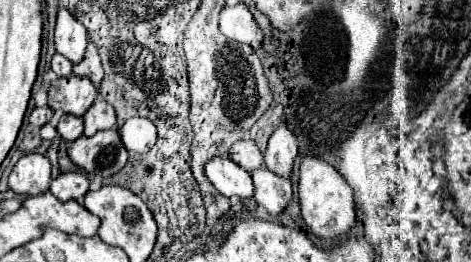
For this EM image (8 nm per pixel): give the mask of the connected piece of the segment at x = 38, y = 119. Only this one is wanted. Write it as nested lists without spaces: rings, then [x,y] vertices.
[[[44,106],[44,108],[34,108],[34,110],[32,110],[32,114],[28,116],[28,122],[30,122],[30,126],[42,128],[44,124],[48,124],[48,122],[50,122],[52,114],[54,114],[54,112],[52,112],[48,106]]]

